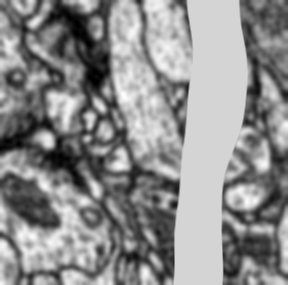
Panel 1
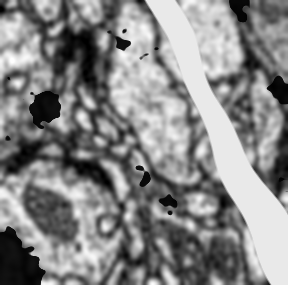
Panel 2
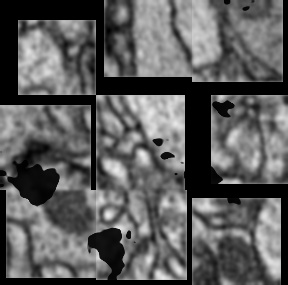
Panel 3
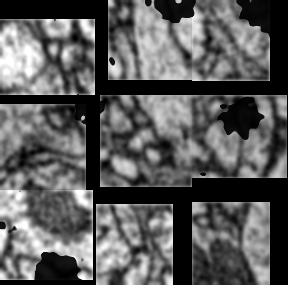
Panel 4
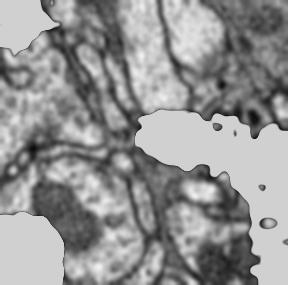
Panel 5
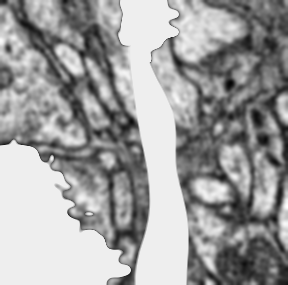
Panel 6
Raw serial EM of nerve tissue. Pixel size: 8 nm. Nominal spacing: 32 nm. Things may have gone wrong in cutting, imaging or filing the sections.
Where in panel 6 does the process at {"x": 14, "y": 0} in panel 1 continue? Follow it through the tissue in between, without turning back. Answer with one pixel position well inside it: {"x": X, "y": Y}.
{"x": 46, "y": 12}

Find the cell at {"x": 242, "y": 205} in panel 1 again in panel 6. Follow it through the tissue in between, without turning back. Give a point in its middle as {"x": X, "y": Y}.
{"x": 209, "y": 190}

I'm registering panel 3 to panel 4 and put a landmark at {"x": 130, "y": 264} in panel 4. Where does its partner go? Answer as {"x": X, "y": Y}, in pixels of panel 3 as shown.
{"x": 137, "y": 251}

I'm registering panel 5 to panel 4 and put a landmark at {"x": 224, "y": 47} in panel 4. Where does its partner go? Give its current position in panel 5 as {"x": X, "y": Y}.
{"x": 241, "y": 59}

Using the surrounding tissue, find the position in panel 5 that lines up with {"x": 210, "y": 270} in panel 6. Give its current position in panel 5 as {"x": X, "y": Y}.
{"x": 193, "y": 270}

